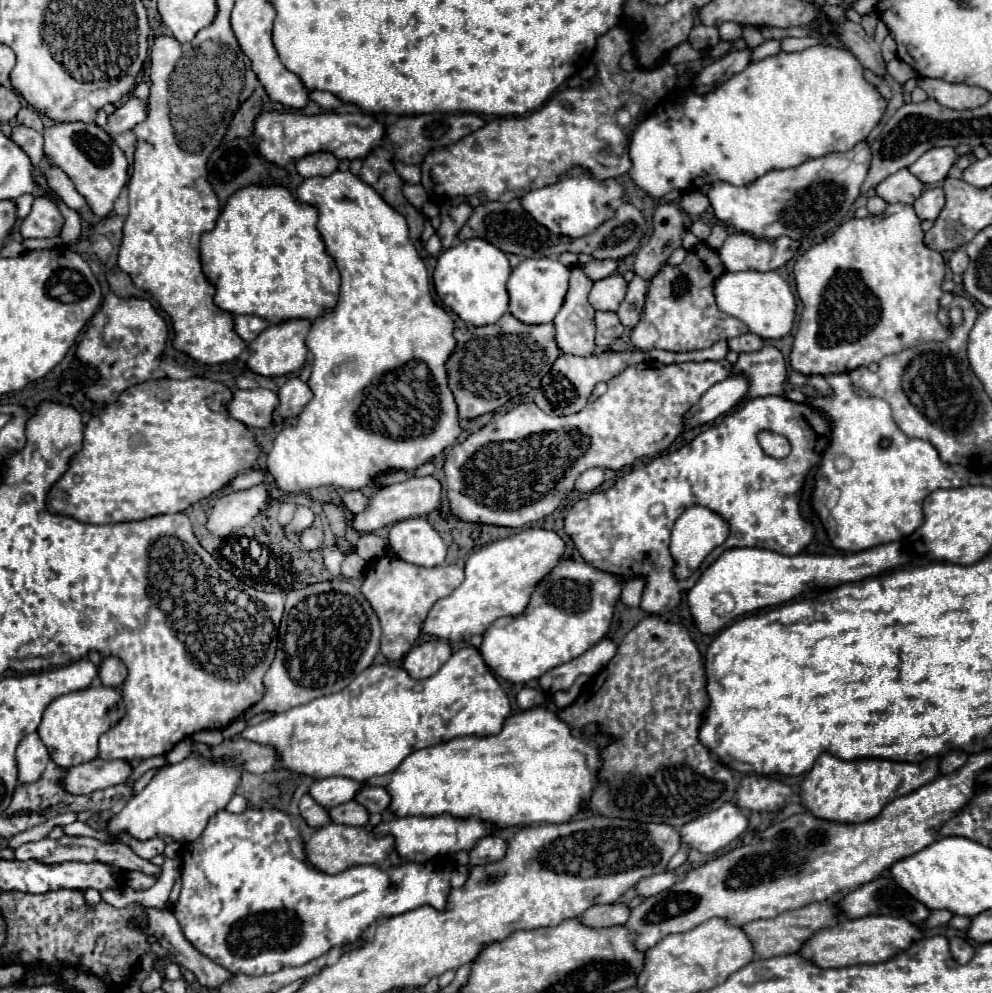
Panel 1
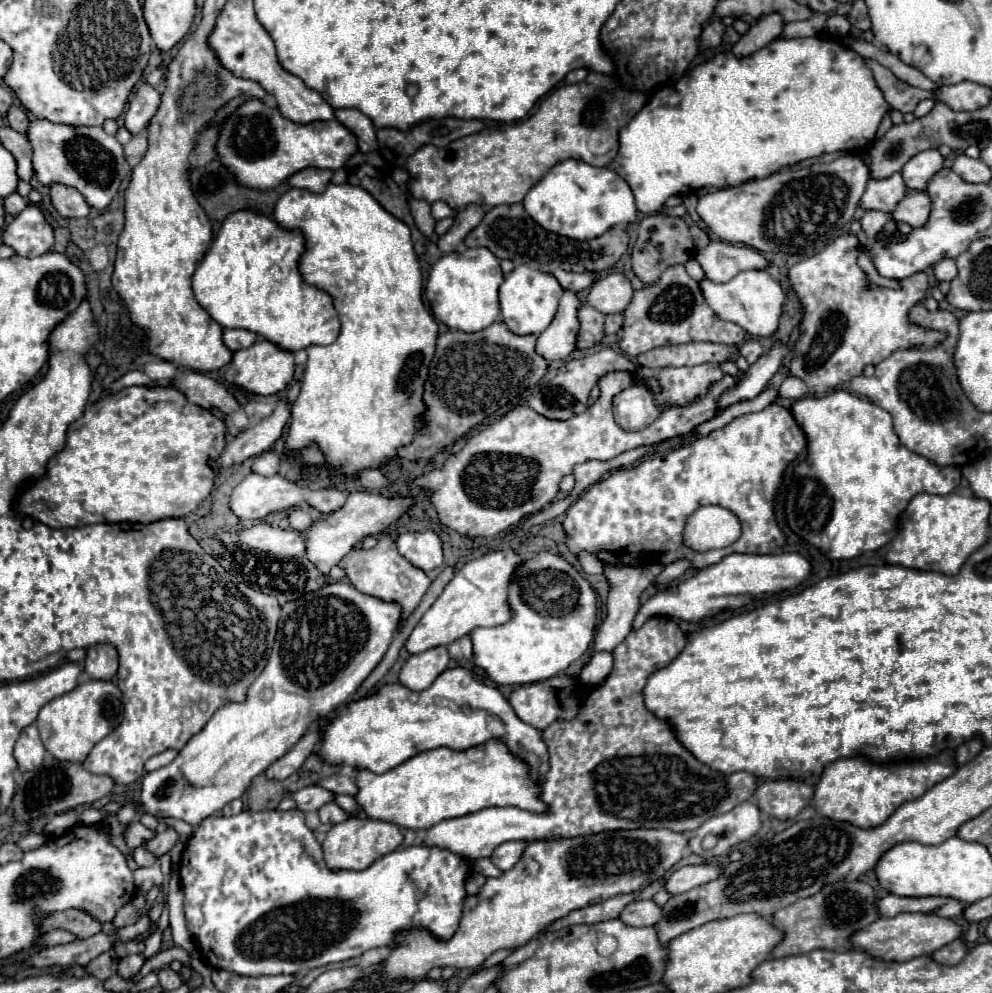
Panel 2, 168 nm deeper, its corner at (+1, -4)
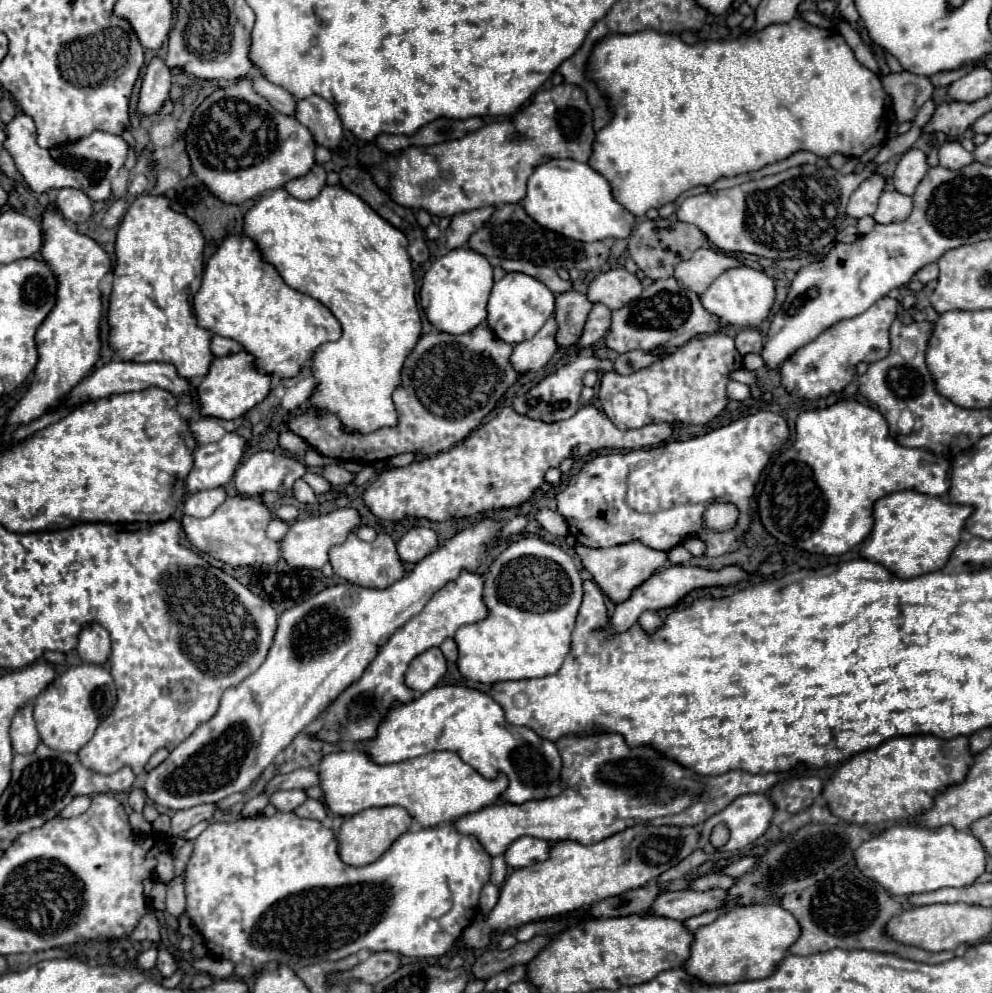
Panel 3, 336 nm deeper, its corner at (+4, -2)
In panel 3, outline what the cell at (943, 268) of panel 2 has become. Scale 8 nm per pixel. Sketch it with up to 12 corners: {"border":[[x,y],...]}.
{"border":[[936,263],[922,267],[916,279],[922,283],[938,279]]}

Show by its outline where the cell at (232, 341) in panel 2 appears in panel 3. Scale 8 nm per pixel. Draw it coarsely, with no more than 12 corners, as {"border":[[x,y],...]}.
{"border":[[212,337],[214,357],[242,351],[238,341]]}

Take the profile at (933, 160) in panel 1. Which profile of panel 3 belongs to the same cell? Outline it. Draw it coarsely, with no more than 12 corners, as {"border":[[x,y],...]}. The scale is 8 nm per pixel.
{"border":[[910,149],[902,155],[892,183],[912,195],[928,171],[926,153]]}

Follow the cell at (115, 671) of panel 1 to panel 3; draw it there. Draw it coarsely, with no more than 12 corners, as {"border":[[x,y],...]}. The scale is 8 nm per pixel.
{"border":[[100,625],[80,631],[78,655],[104,665],[112,653],[110,635]]}

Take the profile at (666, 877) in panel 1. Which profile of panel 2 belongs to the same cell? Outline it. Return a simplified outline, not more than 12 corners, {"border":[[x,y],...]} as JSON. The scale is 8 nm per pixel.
{"border":[[709,863],[681,867],[669,877],[671,895],[721,877]]}

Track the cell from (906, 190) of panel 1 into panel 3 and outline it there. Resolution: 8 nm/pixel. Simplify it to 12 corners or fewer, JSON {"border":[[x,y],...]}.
{"border":[[872,173],[852,193],[846,213],[874,215],[886,177]]}

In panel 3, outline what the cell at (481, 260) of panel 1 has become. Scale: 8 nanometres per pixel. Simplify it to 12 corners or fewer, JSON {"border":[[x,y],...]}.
{"border":[[438,257],[420,287],[428,321],[462,335],[486,321],[492,265]]}

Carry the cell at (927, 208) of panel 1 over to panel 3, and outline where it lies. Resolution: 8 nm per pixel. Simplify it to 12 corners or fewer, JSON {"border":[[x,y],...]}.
{"border":[[884,191],[874,213],[876,223],[910,217],[914,199]]}

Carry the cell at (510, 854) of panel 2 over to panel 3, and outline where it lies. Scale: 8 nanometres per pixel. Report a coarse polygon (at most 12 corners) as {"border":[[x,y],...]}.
{"border":[[520,837],[504,853],[506,865],[520,869],[546,861],[550,845]]}

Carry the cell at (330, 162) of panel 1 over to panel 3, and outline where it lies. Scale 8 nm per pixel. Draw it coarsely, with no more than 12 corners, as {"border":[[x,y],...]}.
{"border":[[316,165],[308,175],[286,183],[296,199],[314,199],[326,185],[326,171]]}

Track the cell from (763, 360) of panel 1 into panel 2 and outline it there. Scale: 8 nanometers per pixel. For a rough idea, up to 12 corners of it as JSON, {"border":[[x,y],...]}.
{"border":[[749,339],[739,347],[749,363],[755,363],[763,347],[755,339]]}

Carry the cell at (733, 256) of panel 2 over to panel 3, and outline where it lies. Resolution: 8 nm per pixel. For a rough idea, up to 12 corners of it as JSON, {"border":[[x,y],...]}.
{"border":[[700,247],[676,267],[680,285],[702,295],[718,275],[742,263]]}

